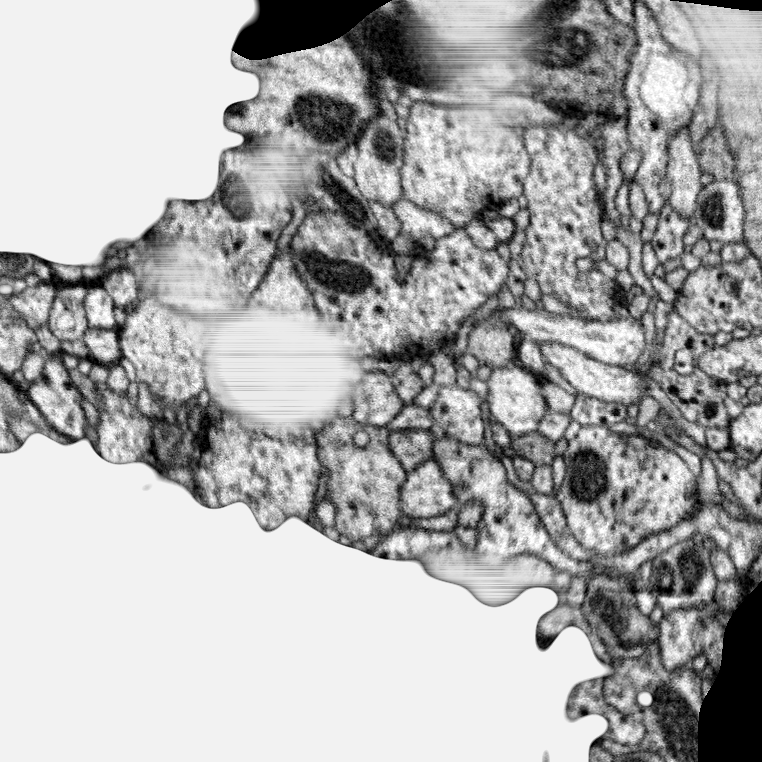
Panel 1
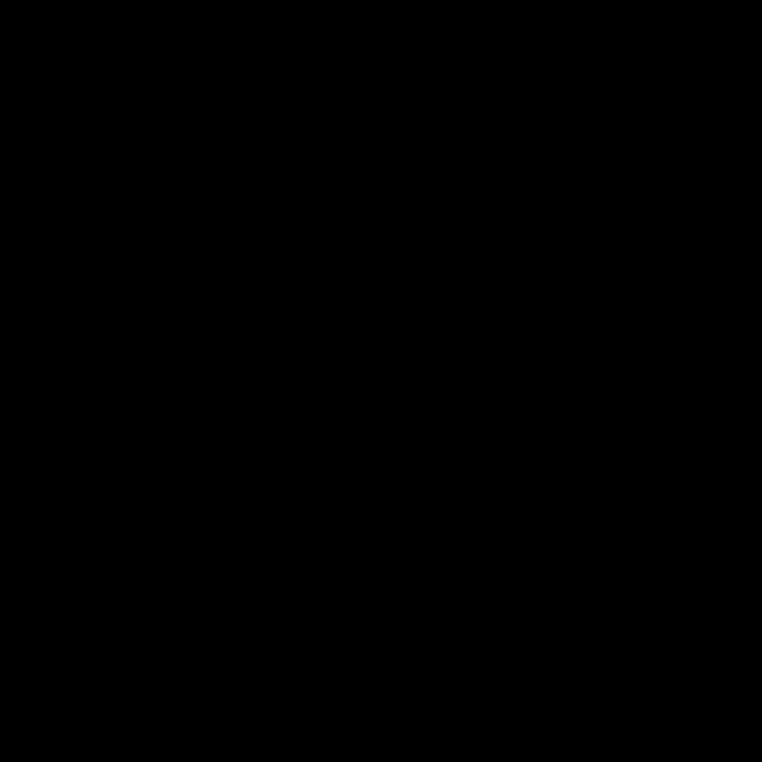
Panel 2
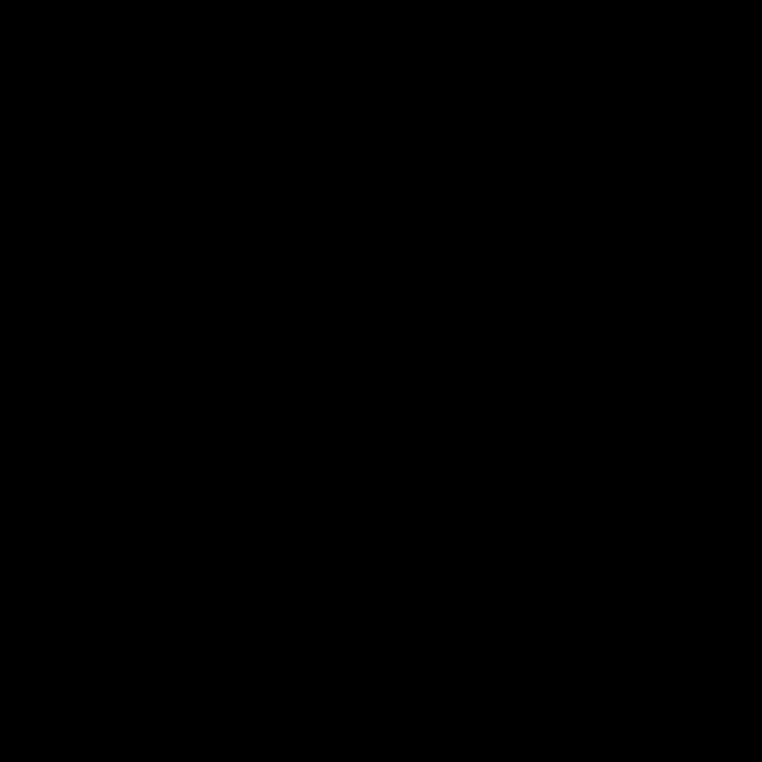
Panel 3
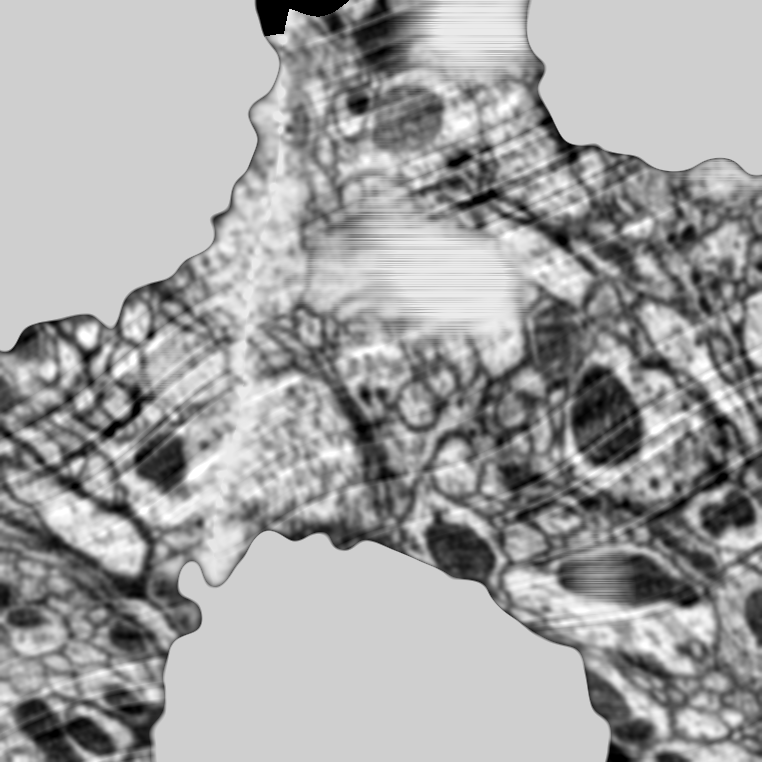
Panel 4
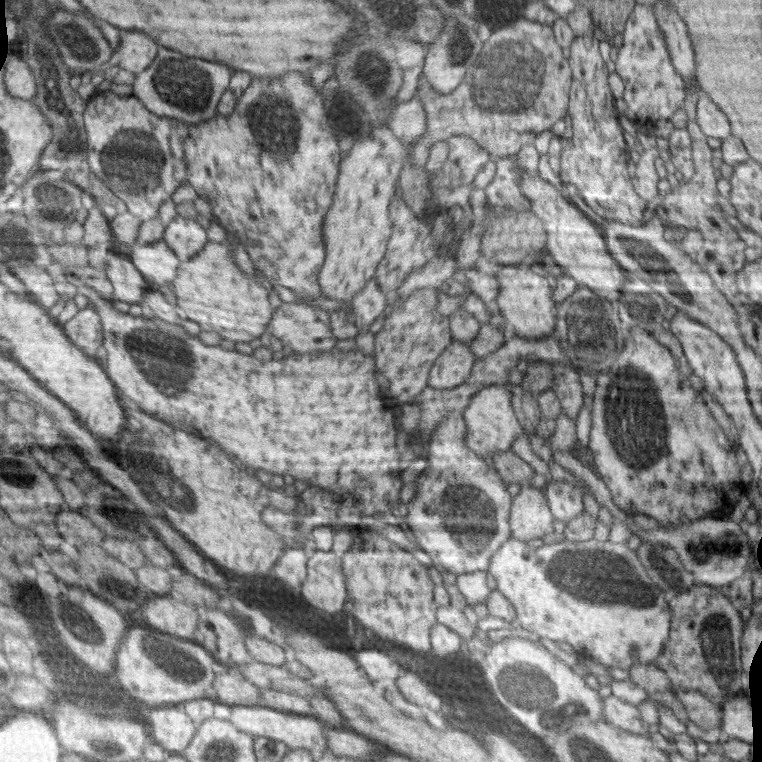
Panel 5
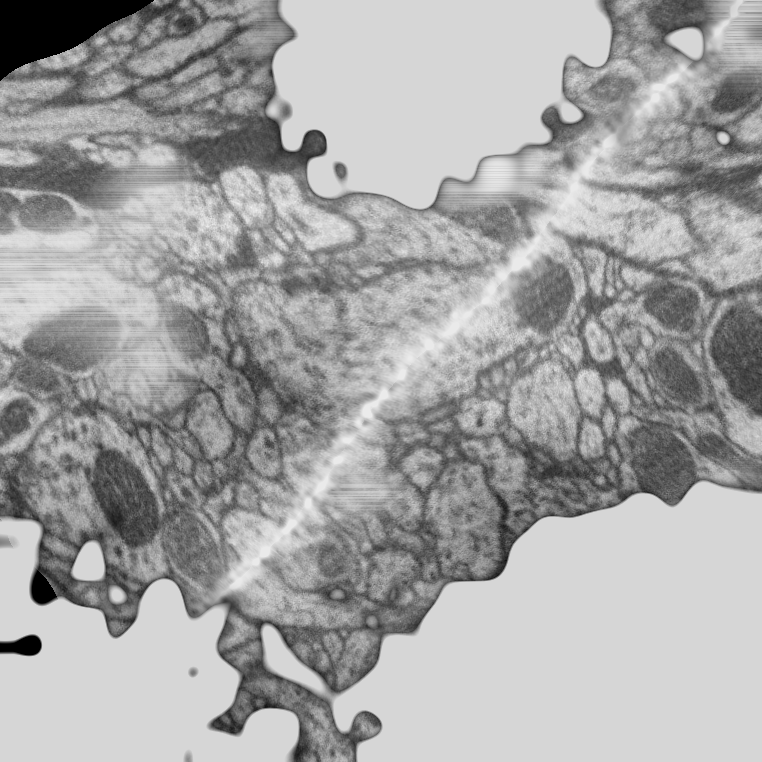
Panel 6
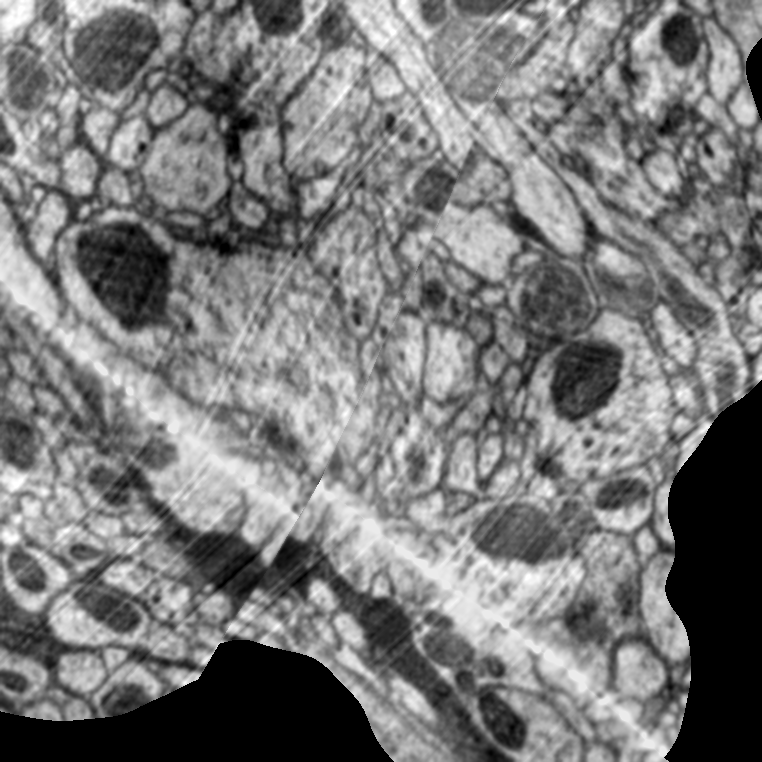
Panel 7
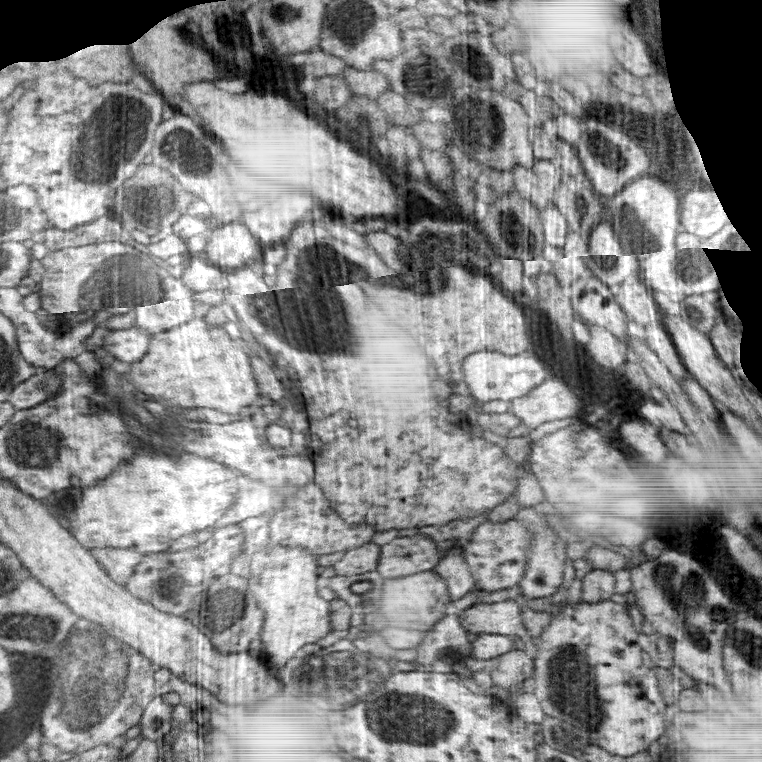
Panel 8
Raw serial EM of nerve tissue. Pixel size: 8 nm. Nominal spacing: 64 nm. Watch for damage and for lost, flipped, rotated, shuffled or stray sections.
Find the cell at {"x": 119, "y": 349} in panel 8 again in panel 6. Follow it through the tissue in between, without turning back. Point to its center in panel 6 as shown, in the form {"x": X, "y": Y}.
{"x": 591, "y": 442}

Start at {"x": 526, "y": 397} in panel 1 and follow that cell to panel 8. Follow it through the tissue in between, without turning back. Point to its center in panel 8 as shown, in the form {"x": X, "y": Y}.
{"x": 296, "y": 621}

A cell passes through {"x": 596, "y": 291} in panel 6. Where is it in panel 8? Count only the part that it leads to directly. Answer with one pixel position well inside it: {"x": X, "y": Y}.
{"x": 270, "y": 226}

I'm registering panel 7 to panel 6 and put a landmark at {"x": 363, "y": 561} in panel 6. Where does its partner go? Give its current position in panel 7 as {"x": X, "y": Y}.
{"x": 417, "y": 164}

